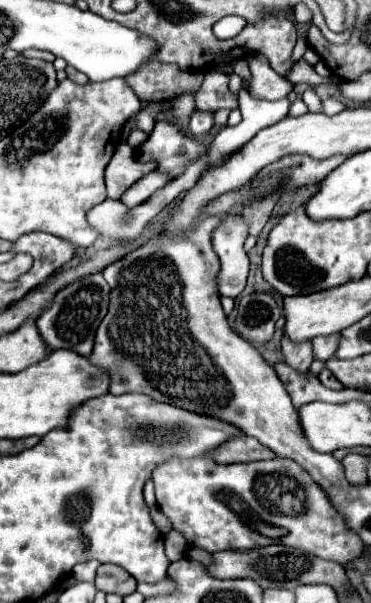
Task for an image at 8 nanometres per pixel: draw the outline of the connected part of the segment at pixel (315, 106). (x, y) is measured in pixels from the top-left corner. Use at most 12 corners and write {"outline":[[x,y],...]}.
{"outline":[[312,87],[302,95],[309,112],[322,112],[321,99]]}

